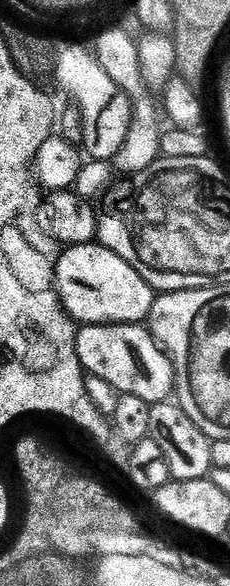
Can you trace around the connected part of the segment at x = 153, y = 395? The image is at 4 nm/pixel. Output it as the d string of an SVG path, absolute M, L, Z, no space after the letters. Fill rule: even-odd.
M145 323L87 324L78 328L76 354L91 377L111 384L121 395L134 395L151 406L165 404L175 395L174 367Z

